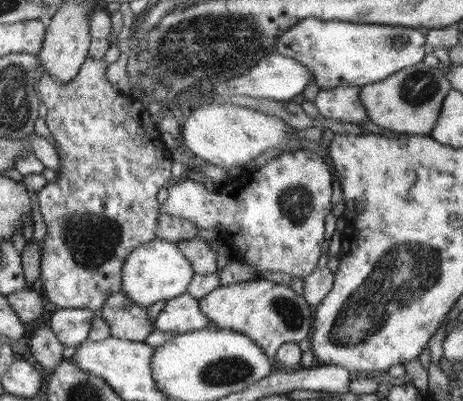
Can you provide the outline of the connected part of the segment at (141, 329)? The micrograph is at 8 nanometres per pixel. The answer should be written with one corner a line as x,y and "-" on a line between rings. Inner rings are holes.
124,292
110,295
101,309
110,325
111,337
144,342
156,329
154,319
148,316
148,306
136,304

